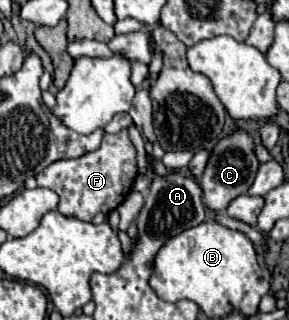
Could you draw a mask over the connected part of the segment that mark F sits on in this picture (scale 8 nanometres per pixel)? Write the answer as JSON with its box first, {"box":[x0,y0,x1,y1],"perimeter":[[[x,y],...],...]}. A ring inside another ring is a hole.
{"box":[37,128,137,220],"perimeter":[[[123,128],[117,134],[105,134],[101,146],[93,152],[87,152],[79,158],[57,160],[49,164],[43,172],[37,174],[37,184],[49,188],[59,196],[59,212],[77,216],[79,220],[93,220],[97,212],[109,214],[115,210],[125,196],[131,192],[137,176],[137,152],[135,146]]]}

